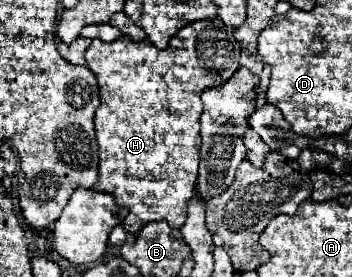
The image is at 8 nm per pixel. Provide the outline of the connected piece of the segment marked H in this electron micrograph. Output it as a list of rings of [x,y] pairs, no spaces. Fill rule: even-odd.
[[[220,18],[198,20],[184,26],[166,50],[158,50],[148,40],[134,42],[132,38],[118,38],[110,44],[92,40],[86,50],[86,64],[94,72],[100,86],[100,106],[94,116],[96,140],[100,150],[100,170],[96,192],[112,194],[118,206],[126,206],[130,212],[122,226],[126,232],[136,234],[144,224],[154,220],[166,220],[172,228],[180,228],[186,220],[188,200],[196,194],[198,176],[198,150],[200,150],[200,94],[206,88],[222,86],[240,68],[240,42],[234,38],[234,28],[226,26]]]

